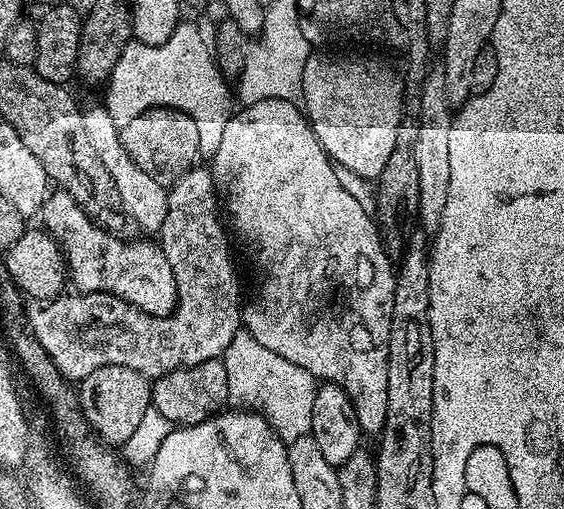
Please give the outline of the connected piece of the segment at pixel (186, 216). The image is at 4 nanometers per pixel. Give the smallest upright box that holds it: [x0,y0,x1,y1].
[43,166,243,382]

